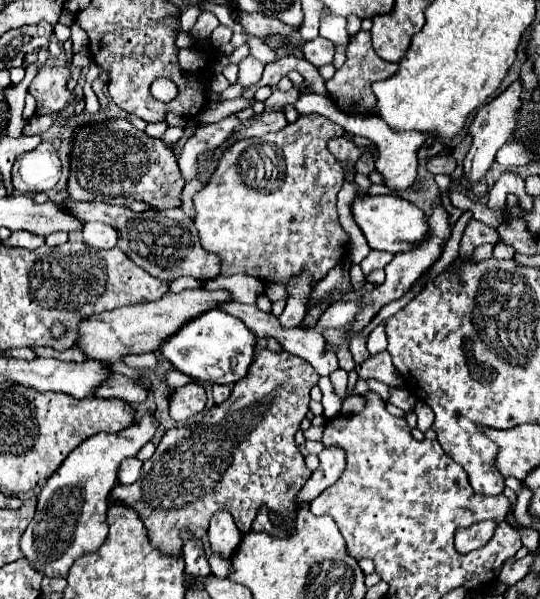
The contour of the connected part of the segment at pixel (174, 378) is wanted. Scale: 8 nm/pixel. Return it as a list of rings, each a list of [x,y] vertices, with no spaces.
[[[175,369],[168,372],[166,379],[170,389],[176,389],[177,387],[181,387],[189,382],[197,382],[203,386],[202,381],[197,381],[197,379],[193,379]]]

